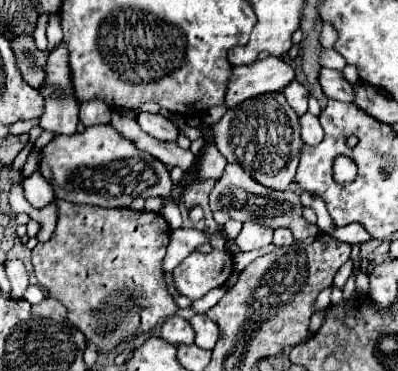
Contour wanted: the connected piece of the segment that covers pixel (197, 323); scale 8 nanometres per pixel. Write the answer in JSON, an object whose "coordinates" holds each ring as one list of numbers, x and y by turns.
{"coordinates":[[193,316,191,326,195,330,195,344,203,350,213,350,219,336,217,324,207,316]]}

